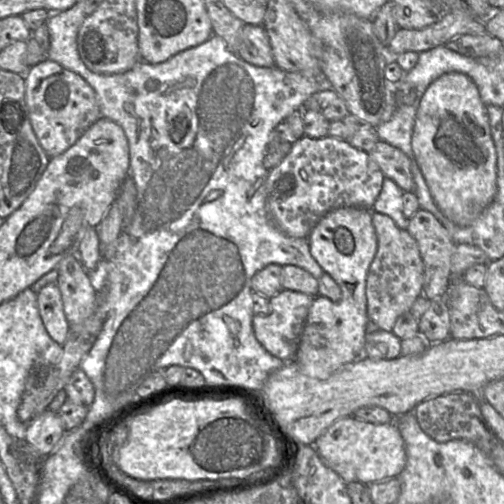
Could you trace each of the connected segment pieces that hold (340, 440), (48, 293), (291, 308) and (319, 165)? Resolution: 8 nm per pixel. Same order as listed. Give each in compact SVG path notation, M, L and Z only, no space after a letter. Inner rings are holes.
M347 416L334 422L314 443L322 461L345 483L365 485L396 478L406 465L405 443L395 423L373 424Z
M49 283L37 294L38 310L50 337L60 345L67 339L70 325L64 313L63 301L57 283Z
M281 290L269 298L269 310L265 315L254 314L252 327L258 342L273 356L284 362L292 362L299 345L309 308L315 297L290 290Z
M304 135L297 139L289 153L273 169L266 180L266 209L269 219L283 233L292 238L308 238L315 225L330 211L342 207L371 209L385 176L370 155L352 147L348 141L326 136L311 138Z

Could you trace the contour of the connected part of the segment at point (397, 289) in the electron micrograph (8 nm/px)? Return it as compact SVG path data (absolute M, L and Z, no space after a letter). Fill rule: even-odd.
M372 211L371 216L377 251L366 277L367 316L379 330L392 332L397 318L423 295L424 265L417 243L407 230L400 229L387 215Z

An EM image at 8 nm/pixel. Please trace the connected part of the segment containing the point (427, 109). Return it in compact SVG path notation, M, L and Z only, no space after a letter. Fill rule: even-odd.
M446 73L429 85L416 112L411 143L437 207L453 223L470 225L497 192L497 153L487 106L481 100L476 84L467 75Z

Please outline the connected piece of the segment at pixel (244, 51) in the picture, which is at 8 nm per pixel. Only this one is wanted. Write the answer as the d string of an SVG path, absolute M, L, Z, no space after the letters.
M243 25L236 54L244 61L255 66L275 66L269 37L262 25Z

